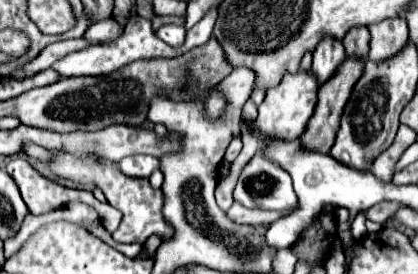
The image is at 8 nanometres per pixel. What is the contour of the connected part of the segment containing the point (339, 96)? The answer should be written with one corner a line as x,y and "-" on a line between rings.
346,57
346,61
338,67
336,75
326,81
320,91
318,91
318,105
314,109
314,115
310,117
308,125
306,125
306,133
302,133
300,141
302,145
306,145
306,149
316,149
318,153
328,153
334,145
334,137
336,137
336,131
338,131
338,121
342,117
342,109
344,109
344,101
350,99
350,93
352,93
352,87
356,85
358,77
362,75
362,61
354,59
354,57

